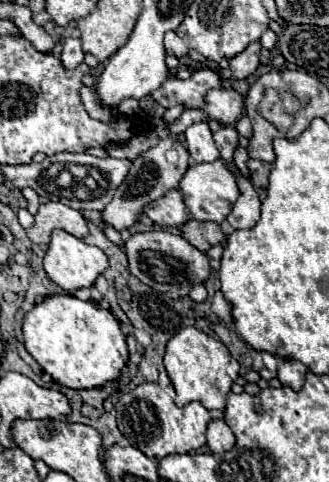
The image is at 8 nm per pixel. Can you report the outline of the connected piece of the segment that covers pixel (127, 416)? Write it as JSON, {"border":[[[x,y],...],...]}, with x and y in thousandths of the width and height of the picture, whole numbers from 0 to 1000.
{"border":[[[422,797],[410,809],[374,817],[356,838],[356,884],[398,925],[422,929],[453,950],[502,950],[514,942],[568,942],[623,925],[623,896],[641,876],[635,851],[611,834],[581,834],[544,846],[526,834],[526,801],[483,797]]]}

